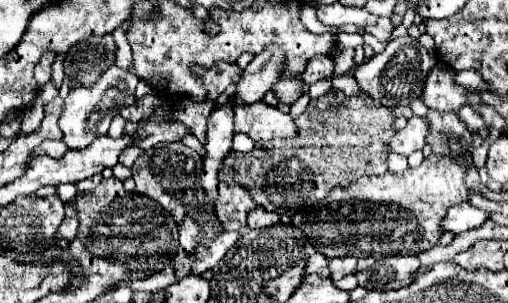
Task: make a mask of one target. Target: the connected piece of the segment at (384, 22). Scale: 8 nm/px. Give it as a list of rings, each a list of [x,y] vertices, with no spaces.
[[[379,17],[376,27],[366,27],[365,31],[372,33],[380,42],[384,42],[384,39],[390,35],[390,31],[393,31],[394,27],[391,24],[390,18]]]

